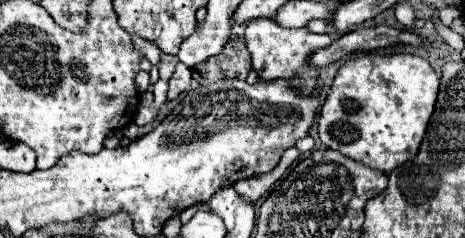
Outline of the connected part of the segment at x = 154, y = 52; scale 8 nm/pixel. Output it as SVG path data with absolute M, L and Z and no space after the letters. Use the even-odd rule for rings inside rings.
M135 38L133 40L135 42L135 46L145 54L145 58L149 60L149 62L153 62L155 66L159 66L159 60L161 60L161 50L153 44L153 42L147 42L147 40L139 40L139 38Z

